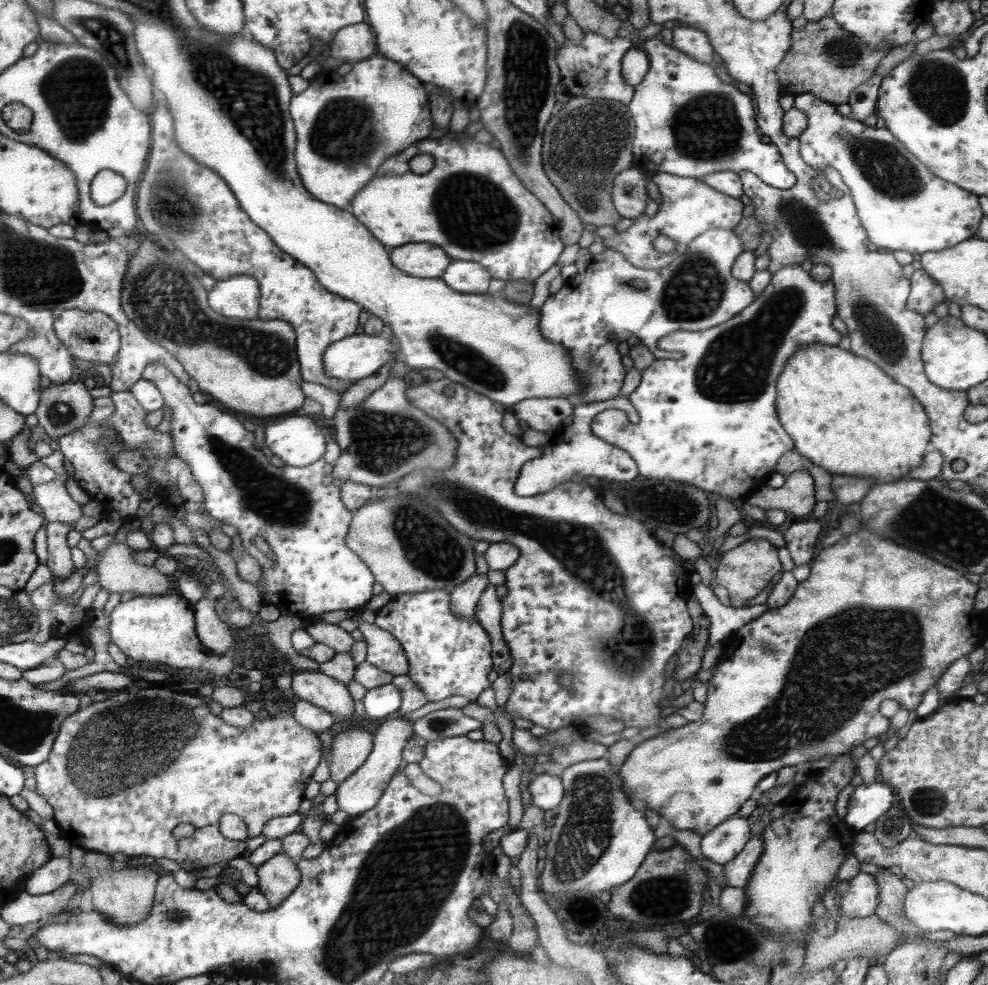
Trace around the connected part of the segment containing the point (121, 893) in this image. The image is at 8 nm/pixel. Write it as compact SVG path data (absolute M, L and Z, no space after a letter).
M127 865L119 871L107 869L91 878L89 889L92 892L94 910L111 918L115 925L135 925L143 923L155 907L157 872L131 869Z

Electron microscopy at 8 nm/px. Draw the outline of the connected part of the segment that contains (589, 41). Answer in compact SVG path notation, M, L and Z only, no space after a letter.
M583 32L583 34L578 44L565 40L564 46L559 49L559 72L563 75L563 79L559 80L559 86L572 97L584 96L629 103L634 96L635 88L623 81L621 60L633 44L625 37L616 36L613 40L607 40L595 32Z

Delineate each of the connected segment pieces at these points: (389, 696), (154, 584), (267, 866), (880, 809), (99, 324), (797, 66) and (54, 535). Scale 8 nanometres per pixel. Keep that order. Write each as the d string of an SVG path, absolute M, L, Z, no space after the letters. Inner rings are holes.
M391 683L367 690L360 701L371 719L385 718L387 714L398 711L402 702L399 689Z
M112 540L111 544L104 549L101 561L94 564L98 572L99 583L112 594L123 594L123 592L133 592L135 596L167 596L174 589L173 581L159 573L155 566L147 567L139 564L134 559L134 550L122 541Z
M281 852L260 864L256 875L256 888L267 899L269 910L277 908L301 882L297 864Z
M873 782L855 786L848 798L847 812L843 820L857 834L863 831L867 824L874 823L891 808L892 790L883 783Z
M66 310L56 320L54 327L62 343L74 353L77 360L99 361L111 365L118 359L122 347L122 333L118 322L106 312Z
M830 16L819 18L815 22L807 21L803 29L791 29L790 50L777 68L778 81L781 82L779 92L794 98L811 94L837 107L845 105L850 93L870 80L871 75L878 72L879 76L885 76L896 64L910 56L914 49L913 41L892 49L884 43L880 44L880 48L870 48L866 41L843 30Z
M51 522L45 525L47 528L47 552L48 568L52 577L59 582L68 580L76 570L71 558L71 548L67 546L67 536L71 532L71 526L65 522Z

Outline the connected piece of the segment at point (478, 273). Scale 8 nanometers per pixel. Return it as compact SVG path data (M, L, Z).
M454 260L440 279L455 292L487 293L487 284L492 277L475 261Z

